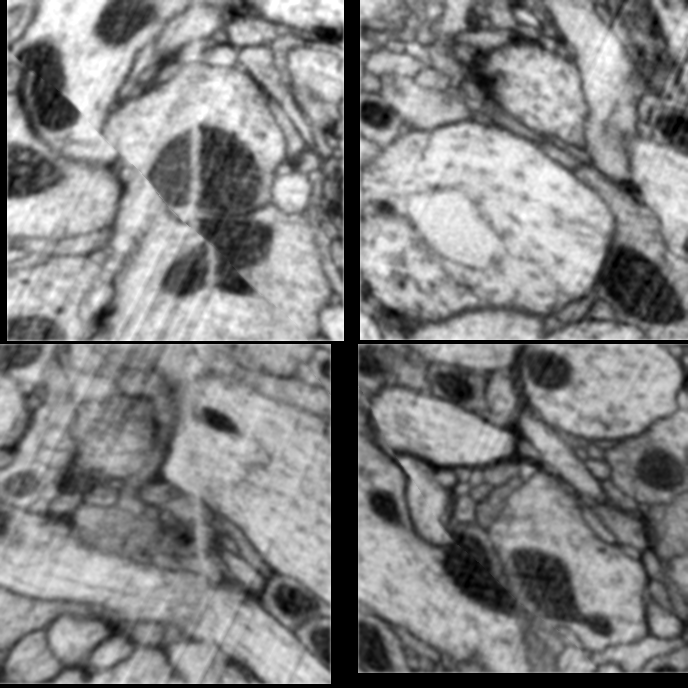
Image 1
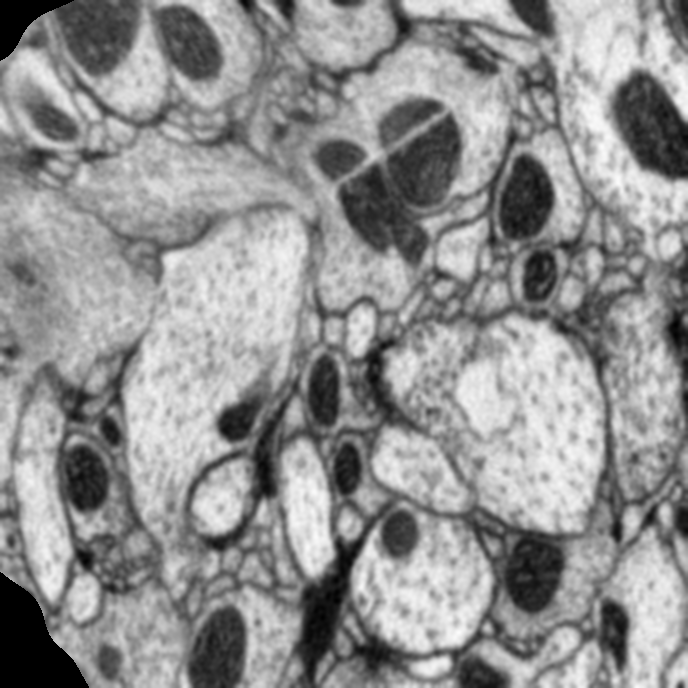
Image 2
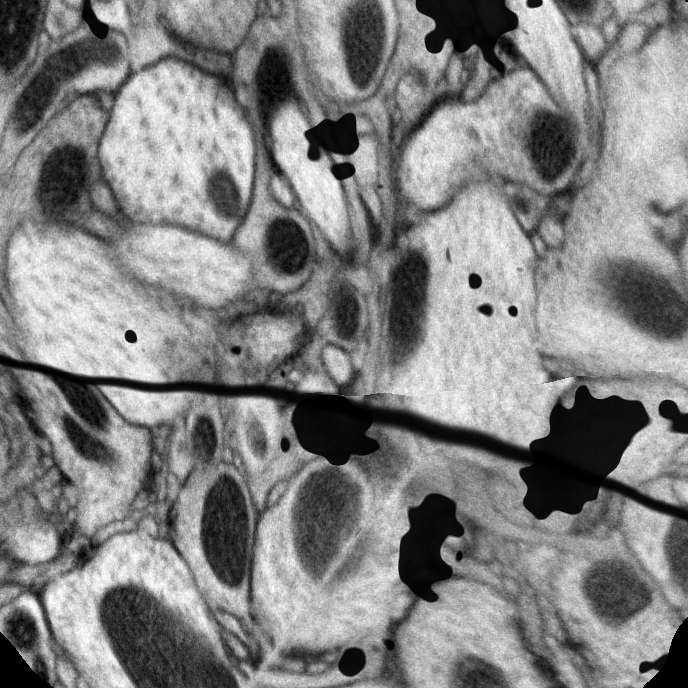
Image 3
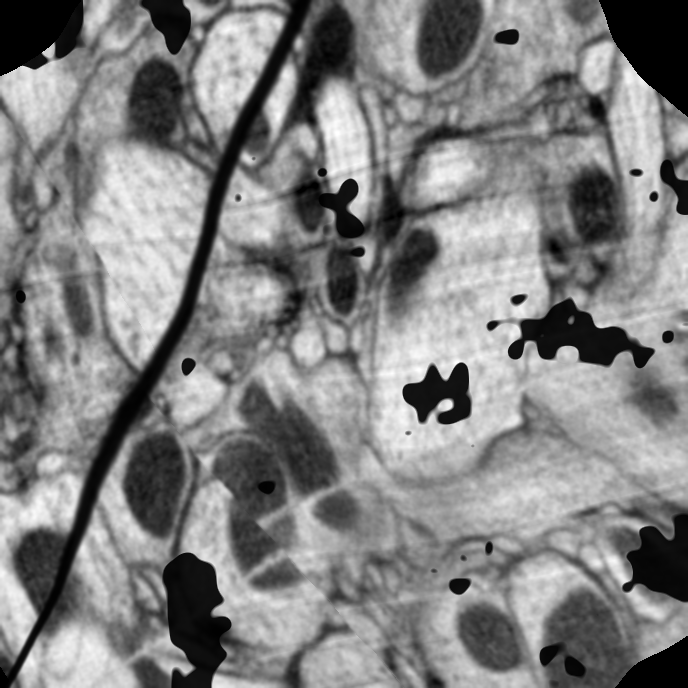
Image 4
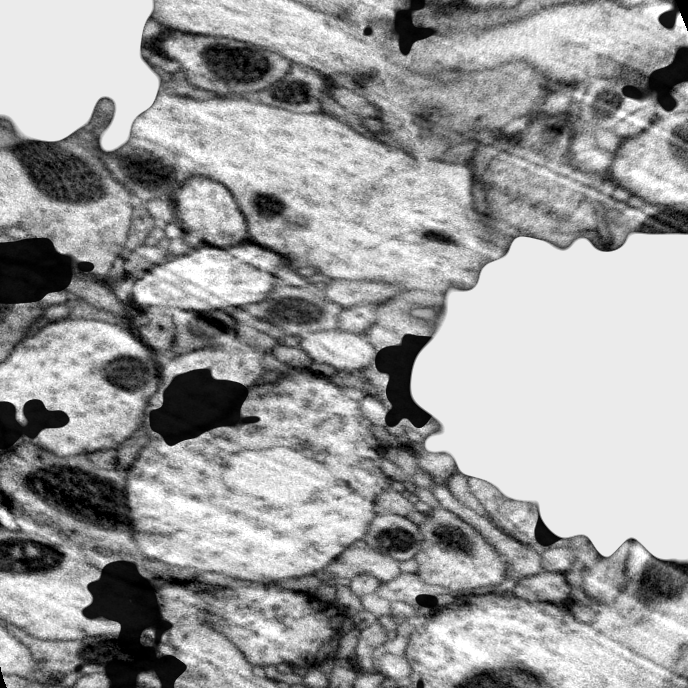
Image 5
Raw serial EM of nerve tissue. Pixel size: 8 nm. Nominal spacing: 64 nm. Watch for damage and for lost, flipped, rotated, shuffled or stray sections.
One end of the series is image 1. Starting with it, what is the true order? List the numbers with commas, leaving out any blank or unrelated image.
1, 5, 2, 4, 3

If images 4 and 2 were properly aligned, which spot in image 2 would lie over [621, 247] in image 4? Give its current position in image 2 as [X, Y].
[54, 437]

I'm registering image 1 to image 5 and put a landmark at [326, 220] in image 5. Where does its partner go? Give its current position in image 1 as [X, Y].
[307, 472]

